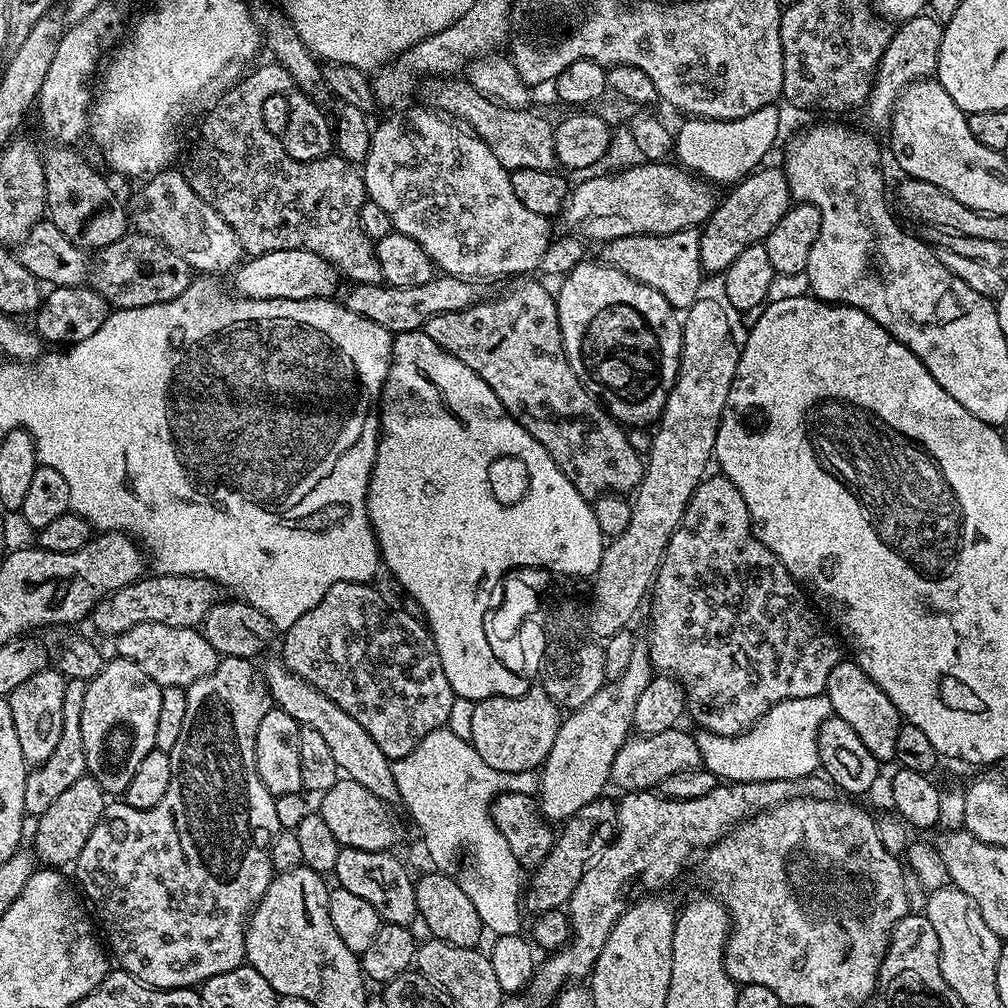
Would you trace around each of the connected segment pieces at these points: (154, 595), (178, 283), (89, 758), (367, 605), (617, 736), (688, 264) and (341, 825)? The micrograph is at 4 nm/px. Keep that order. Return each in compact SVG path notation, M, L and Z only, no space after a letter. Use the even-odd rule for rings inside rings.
M148 574L113 592L97 604L90 613L90 621L104 636L115 638L139 624L161 624L175 628L199 629L206 614L217 603L218 585L205 576L162 576Z
M130 230L118 242L99 249L88 265L87 287L92 288L113 309L154 306L178 298L192 284L194 273L170 246L141 232Z
M123 658L115 659L109 659L105 663L104 669L95 678L87 681L88 689L86 690L86 698L82 702L82 750L86 750L87 775L92 776L98 782L101 790L112 798L119 797L126 790L126 786L130 786L130 781L134 778L134 773L138 770L139 764L142 763L142 758L146 758L146 754L150 754L150 750L156 747L154 734L158 731L158 710L162 706L162 689L159 684L156 684L150 679L146 674L146 670L142 670L134 662L130 662L129 660Z
M338 582L334 586L330 586L330 590L326 590L322 602L318 602L318 606L314 606L310 610L306 610L306 614L302 614L302 618L298 618L294 622L294 626L290 626L283 633L282 659L291 672L298 674L298 678L310 682L310 686L314 686L322 694L326 694L326 698L330 698L330 702L338 702L338 706L342 706L342 710L346 710L346 714L350 714L350 718L357 720L358 726L362 726L362 730L366 730L366 734L370 734L370 738L374 738L374 742L378 742L378 750L382 750L382 754L386 754L389 760L394 761L410 754L410 750L414 750L414 746L418 746L418 742L422 742L422 738L426 738L426 734L447 725L450 708L454 705L457 695L452 691L450 682L442 670L442 658L438 654L436 643L432 633L428 631L425 621L420 618L415 620L410 613L403 612L400 608L391 608L384 601L383 594L372 587L376 586L371 583L355 584L354 582Z
M637 646L622 678L607 681L586 706L569 711L561 719L554 746L550 746L550 754L538 772L538 807L549 821L566 821L582 810L586 802L605 795L604 787L609 787L612 779L614 758L633 731L634 706L638 706L638 698L653 675L647 647Z
M683 228L661 236L627 236L614 238L603 245L599 263L622 270L630 278L658 290L666 302L677 310L687 310L702 296L700 279L706 276L700 261L700 228Z
M341 778L334 786L330 786L330 790L326 790L319 800L320 817L325 819L326 826L332 831L334 838L338 838L341 846L375 852L395 849L395 844L400 840L400 828L392 817L393 809L374 794L370 794L366 786L358 786L358 782Z

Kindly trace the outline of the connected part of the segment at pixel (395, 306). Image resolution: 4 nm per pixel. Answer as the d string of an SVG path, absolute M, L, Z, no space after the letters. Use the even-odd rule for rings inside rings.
M437 274L430 282L422 286L390 286L389 284L358 284L349 287L349 292L342 297L344 307L378 322L390 333L418 332L438 314L450 314L453 310L464 310L471 304L478 304L482 299L481 285L475 280L463 280L457 276Z

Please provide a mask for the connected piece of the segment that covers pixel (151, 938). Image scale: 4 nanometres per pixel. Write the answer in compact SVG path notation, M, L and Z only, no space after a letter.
M226 656L221 659L220 664L213 672L206 674L202 678L198 678L193 684L188 685L186 689L188 693L188 697L186 698L186 719L182 721L182 734L178 734L178 742L174 742L174 750L168 753L168 757L170 758L170 786L166 789L166 794L162 797L162 802L158 802L158 806L150 806L150 810L142 810L141 812L137 812L120 802L105 803L102 818L98 822L98 826L94 826L93 832L90 833L90 838L86 838L86 846L82 846L82 854L78 854L74 865L74 871L76 871L76 876L74 875L75 883L78 885L83 899L90 905L90 908L90 903L92 903L93 909L91 908L91 911L94 913L94 916L94 911L96 911L97 917L95 916L95 919L98 921L99 931L102 933L103 939L106 941L115 963L117 960L117 962L120 963L117 965L119 965L123 971L129 972L134 978L138 978L143 984L148 984L152 988L191 988L193 986L200 986L203 985L204 981L214 978L214 974L226 974L226 970L234 970L235 968L241 967L246 960L244 955L244 929L248 927L248 918L252 914L252 909L256 907L256 903L266 894L266 890L270 886L274 875L271 846L273 842L276 841L276 834L281 831L281 826L278 822L278 814L274 810L276 801L273 796L268 793L266 786L262 786L262 778L258 778L258 770L256 769L258 722L262 722L262 718L266 718L270 707L270 697L268 687L264 685L263 675L261 675L258 668L255 668L252 664L255 663L253 663L251 659L242 656Z

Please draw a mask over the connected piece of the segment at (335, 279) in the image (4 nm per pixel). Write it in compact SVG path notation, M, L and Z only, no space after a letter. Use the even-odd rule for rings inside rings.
M295 248L294 250L274 250L270 254L262 254L245 259L231 273L230 279L236 289L237 297L246 300L319 300L332 298L337 294L336 287L342 283L342 277L336 267L326 258L314 254L310 250Z

